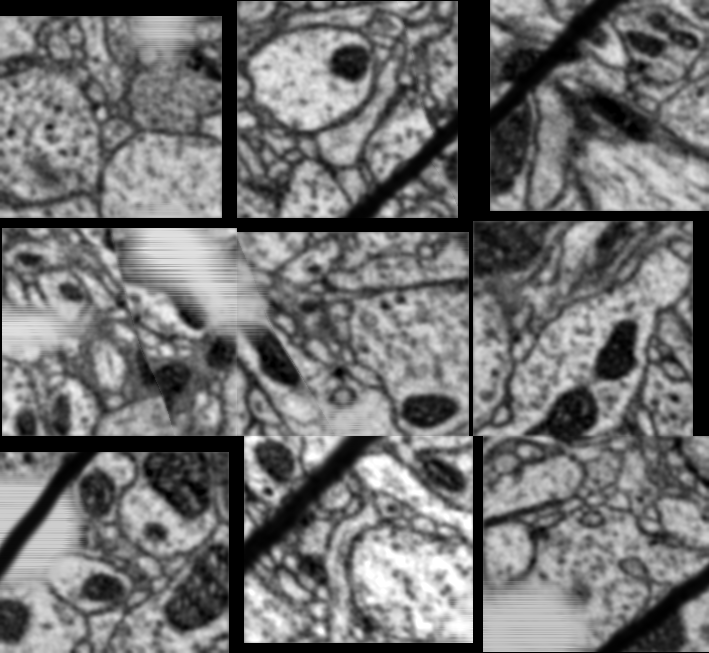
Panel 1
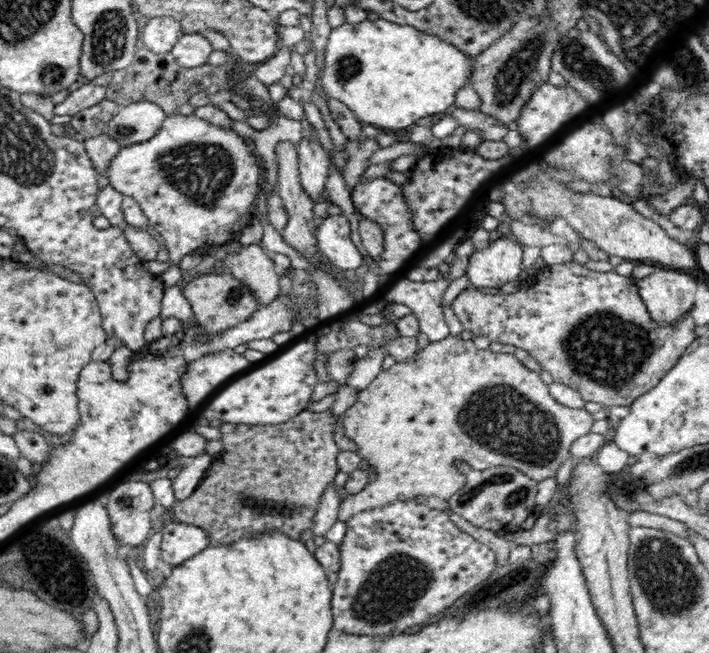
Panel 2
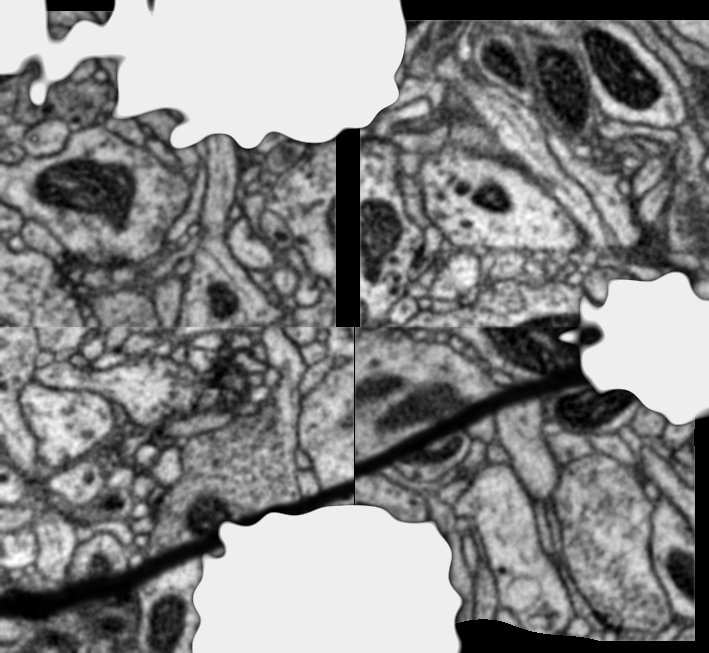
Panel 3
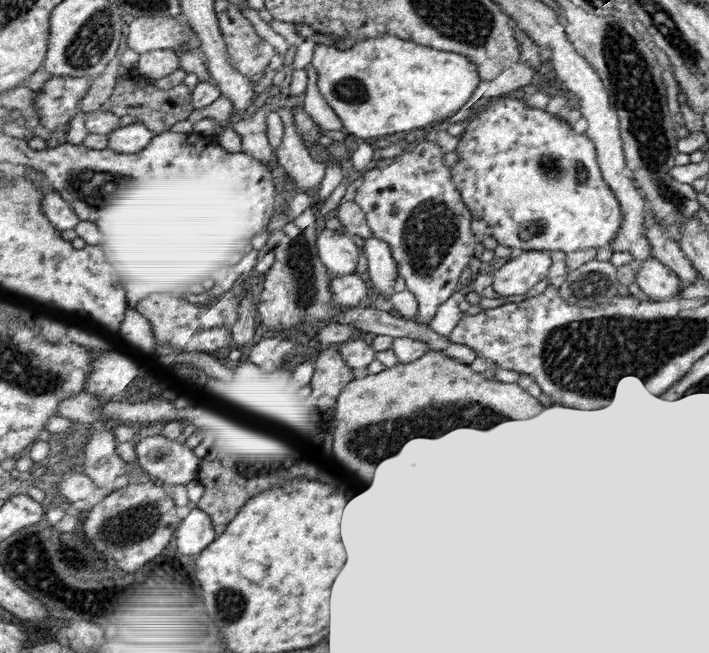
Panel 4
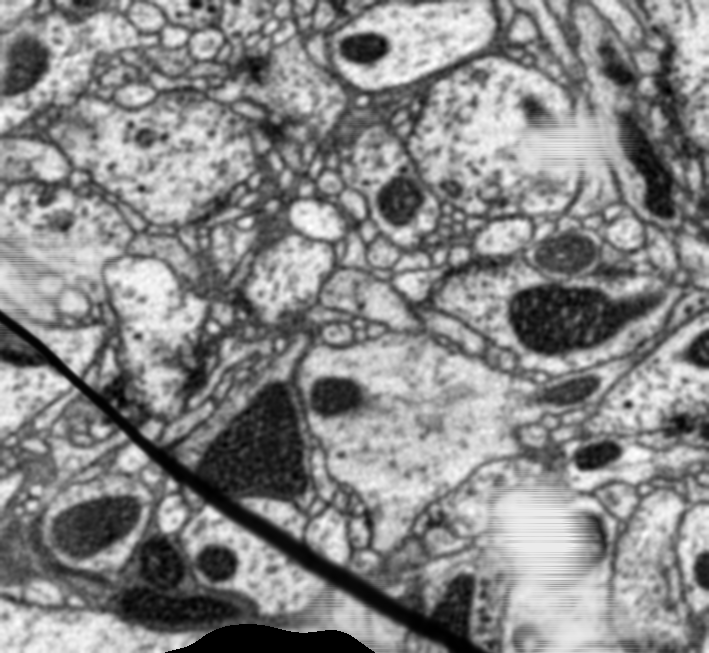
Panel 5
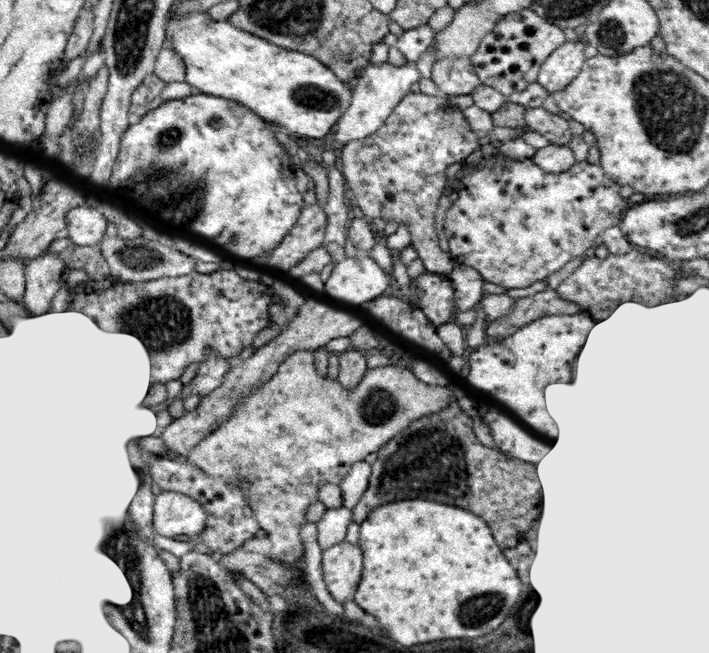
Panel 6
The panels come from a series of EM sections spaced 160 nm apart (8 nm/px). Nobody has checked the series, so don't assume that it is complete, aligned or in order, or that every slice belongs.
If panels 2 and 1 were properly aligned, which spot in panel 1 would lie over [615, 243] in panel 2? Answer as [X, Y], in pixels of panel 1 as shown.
[559, 485]

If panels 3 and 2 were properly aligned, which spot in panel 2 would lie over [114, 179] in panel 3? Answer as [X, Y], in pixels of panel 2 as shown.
[209, 165]

